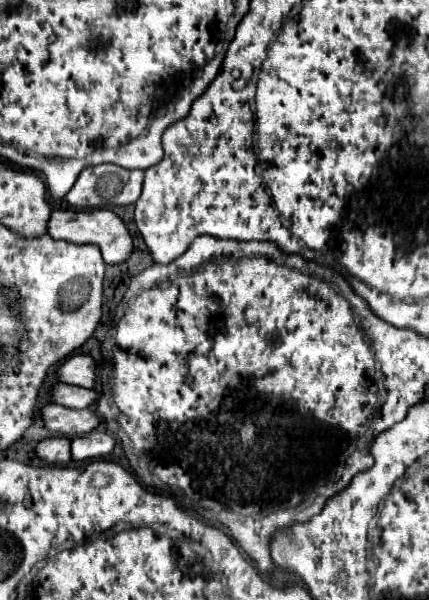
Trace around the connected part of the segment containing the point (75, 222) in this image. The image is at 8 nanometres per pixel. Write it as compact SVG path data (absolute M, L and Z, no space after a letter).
M92 209L92 211L52 211L50 219L48 219L48 235L52 239L64 239L70 243L92 243L98 245L104 261L108 265L116 265L128 259L128 255L132 253L132 237L126 229L126 225L122 223L122 219L118 215L114 215L108 209Z

